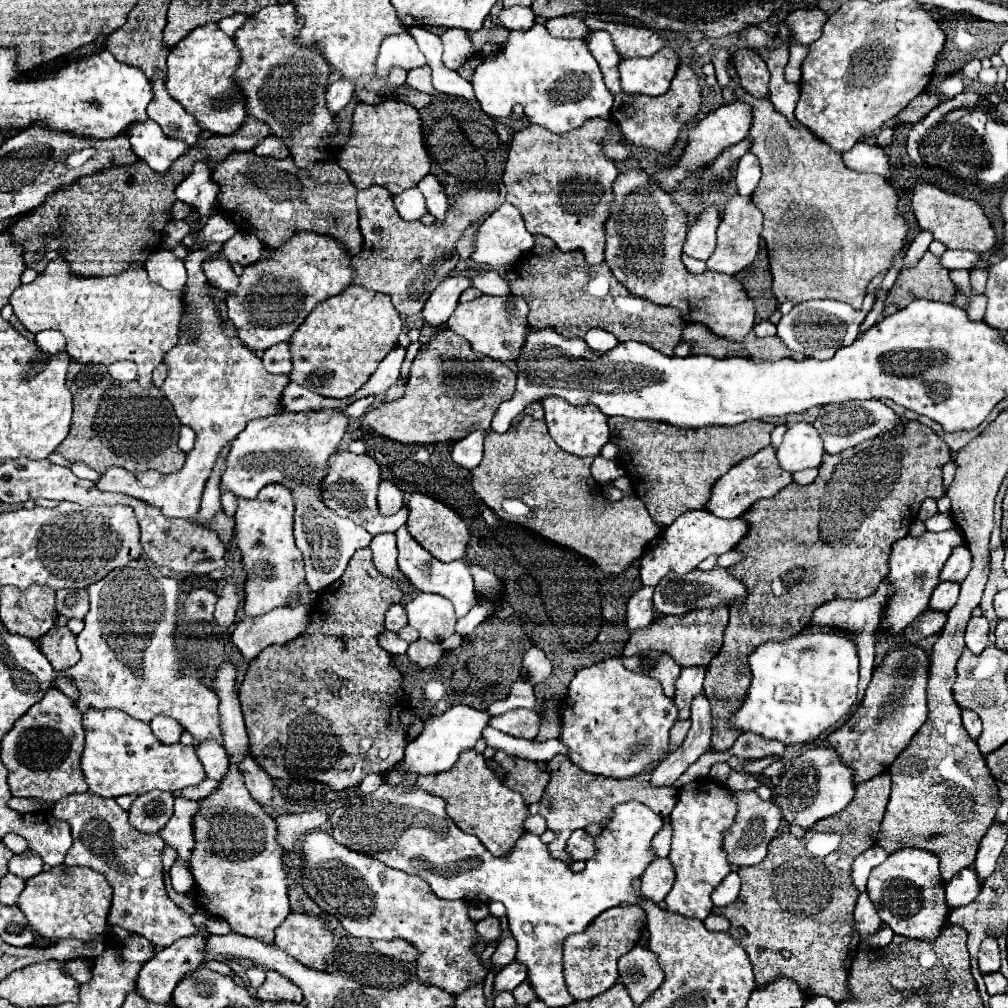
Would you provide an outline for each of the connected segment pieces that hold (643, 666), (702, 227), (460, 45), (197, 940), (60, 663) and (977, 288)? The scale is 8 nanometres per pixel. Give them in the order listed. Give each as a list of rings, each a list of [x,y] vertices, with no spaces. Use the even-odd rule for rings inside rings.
[[[648,651],[648,653],[632,655],[632,657],[622,655],[620,659],[626,669],[658,679],[662,683],[666,697],[674,695],[674,681],[680,673],[680,667],[674,663],[674,659],[670,655],[660,653],[660,651]]]
[[[714,205],[706,207],[690,227],[684,243],[684,253],[696,259],[708,259],[716,247],[716,229],[720,223],[720,213]]]
[[[446,29],[442,35],[442,45],[444,45],[444,55],[442,61],[448,69],[458,69],[472,57],[472,39],[466,31],[462,29]]]
[[[196,909],[192,913],[196,933],[192,937],[182,937],[180,941],[174,941],[168,949],[160,949],[154,955],[154,959],[150,959],[142,967],[140,977],[138,977],[138,985],[136,985],[136,991],[140,993],[140,997],[144,997],[146,1001],[152,1001],[152,1003],[168,1003],[170,1001],[170,995],[172,995],[176,983],[204,961],[204,937],[208,937],[208,929],[206,929],[208,919],[210,919],[208,913],[200,913],[200,909]]]
[[[52,627],[40,639],[40,651],[46,655],[46,659],[56,671],[64,671],[80,661],[76,635],[66,627]]]
[[[984,269],[970,271],[970,285],[972,285],[972,291],[976,295],[982,295],[986,291],[986,279],[988,279],[988,273]]]

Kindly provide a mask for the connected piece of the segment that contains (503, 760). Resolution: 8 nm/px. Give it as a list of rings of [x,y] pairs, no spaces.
[[[496,751],[494,763],[500,763],[504,767],[504,771],[506,771],[504,785],[510,787],[512,791],[518,791],[524,797],[526,805],[540,801],[540,797],[548,785],[548,779],[550,779],[550,775],[546,771],[542,771],[532,761],[510,757],[502,751]]]

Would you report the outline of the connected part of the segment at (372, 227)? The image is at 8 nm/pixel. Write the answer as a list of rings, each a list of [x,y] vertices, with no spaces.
[[[370,185],[364,191],[358,191],[356,203],[360,213],[360,231],[364,237],[362,251],[354,255],[352,263],[358,269],[354,285],[380,291],[390,295],[394,307],[400,315],[416,315],[422,311],[426,299],[444,281],[460,263],[456,243],[464,237],[464,231],[486,219],[496,205],[500,193],[494,187],[486,189],[466,189],[454,197],[448,207],[444,223],[422,225],[420,221],[404,221],[394,209],[392,197],[380,185]]]

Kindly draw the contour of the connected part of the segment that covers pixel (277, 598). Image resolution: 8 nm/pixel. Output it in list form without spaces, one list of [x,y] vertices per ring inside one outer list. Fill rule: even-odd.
[[[266,485],[256,499],[238,499],[236,519],[236,543],[242,551],[242,561],[248,573],[246,581],[246,615],[264,615],[276,607],[288,605],[290,597],[298,597],[302,603],[312,603],[314,595],[304,581],[304,561],[302,553],[294,543],[292,533],[294,501],[292,493],[280,485]]]

